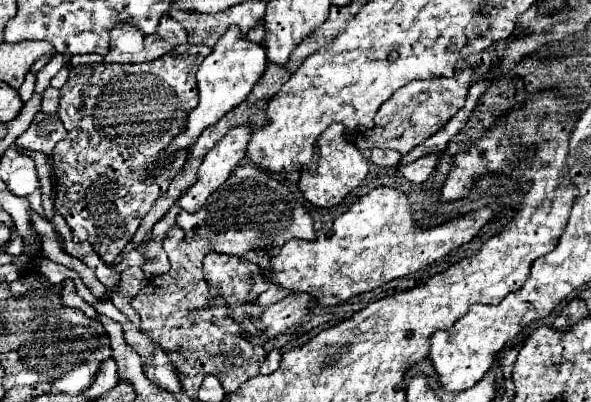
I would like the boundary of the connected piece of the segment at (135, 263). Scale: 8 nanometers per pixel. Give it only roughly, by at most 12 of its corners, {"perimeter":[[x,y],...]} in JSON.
{"perimeter":[[138,249],[122,255],[122,261],[112,265],[118,273],[128,267],[142,267],[144,255]]}

